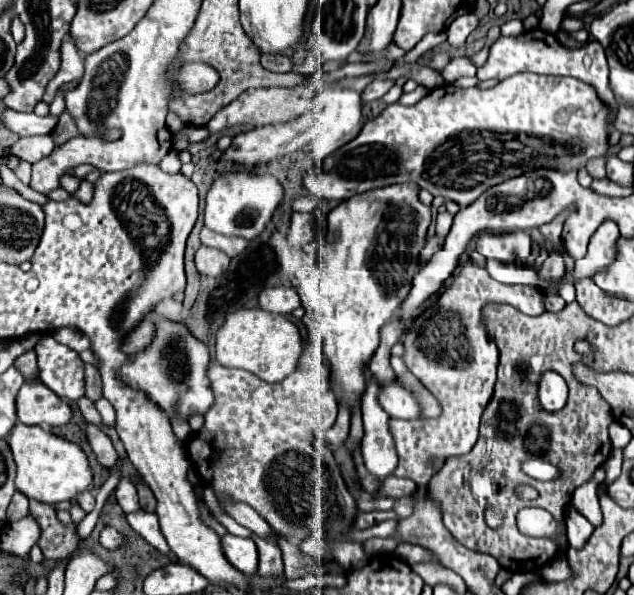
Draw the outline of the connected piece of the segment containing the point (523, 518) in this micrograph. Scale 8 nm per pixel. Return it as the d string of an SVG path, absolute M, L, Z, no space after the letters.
M524 508L518 514L518 528L522 534L536 538L558 538L558 548L566 549L567 537L558 522L550 518L550 514L542 508Z

